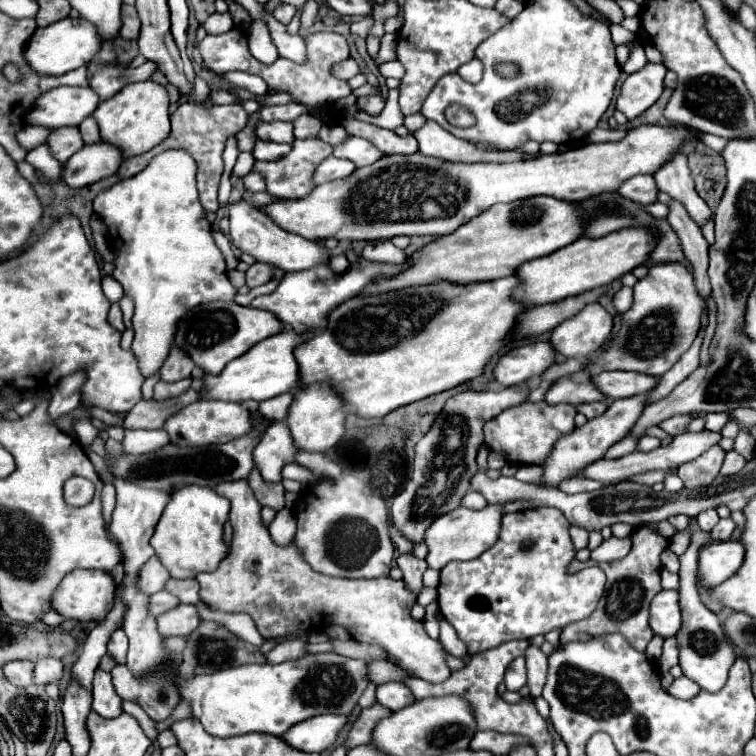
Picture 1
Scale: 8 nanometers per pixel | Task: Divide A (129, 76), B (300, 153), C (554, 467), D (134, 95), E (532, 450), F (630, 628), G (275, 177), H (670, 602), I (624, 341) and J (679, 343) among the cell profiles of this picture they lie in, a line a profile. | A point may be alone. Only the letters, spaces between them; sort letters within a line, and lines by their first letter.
A
B G
C
D
E
F
H
I J

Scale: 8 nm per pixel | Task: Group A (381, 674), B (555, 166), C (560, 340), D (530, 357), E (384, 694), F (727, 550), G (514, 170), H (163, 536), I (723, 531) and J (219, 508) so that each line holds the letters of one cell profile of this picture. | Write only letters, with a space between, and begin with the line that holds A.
A
B G
C
D
E
F
H J
I

